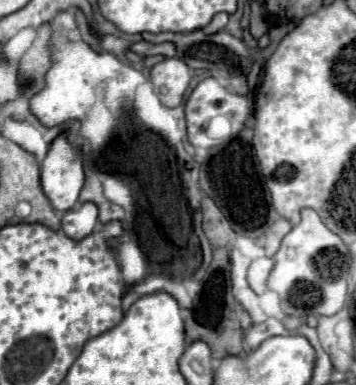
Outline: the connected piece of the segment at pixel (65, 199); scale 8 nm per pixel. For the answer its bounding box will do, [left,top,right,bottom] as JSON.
[41,136,83,212]

